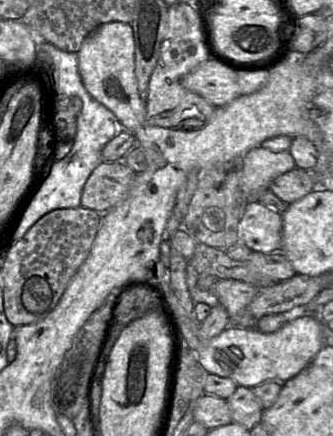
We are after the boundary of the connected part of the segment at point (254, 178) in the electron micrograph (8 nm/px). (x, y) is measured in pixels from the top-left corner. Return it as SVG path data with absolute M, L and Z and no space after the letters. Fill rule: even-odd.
M262 146L247 152L243 165L243 190L248 203L260 201L260 195L269 189L278 176L296 167L289 151L273 152Z

